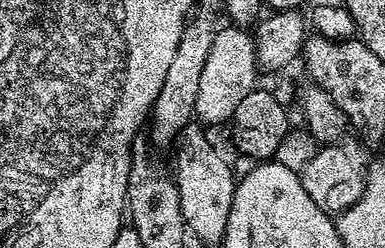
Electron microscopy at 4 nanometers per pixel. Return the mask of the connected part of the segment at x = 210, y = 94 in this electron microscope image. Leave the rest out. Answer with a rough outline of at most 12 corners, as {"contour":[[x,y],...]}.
{"contour":[[220,28],[201,67],[195,117],[230,122],[256,88],[255,38]]}

